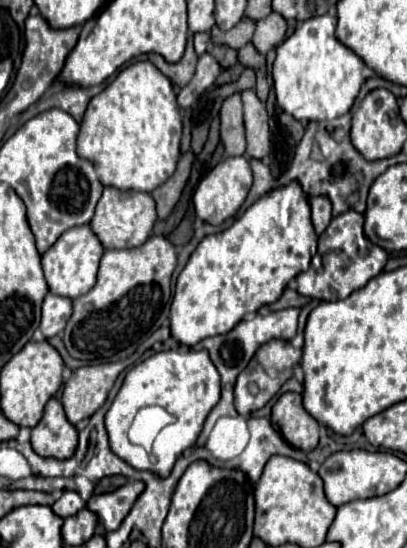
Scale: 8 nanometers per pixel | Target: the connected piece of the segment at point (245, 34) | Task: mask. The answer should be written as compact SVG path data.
M244 16L242 22L238 22L238 26L234 26L234 28L228 30L228 32L222 32L218 26L214 26L214 28L210 30L212 42L214 42L214 44L226 44L226 46L238 50L238 48L242 48L244 44L248 44L248 42L252 40L252 36L254 36L254 26L256 26L256 22L250 20L248 16Z

